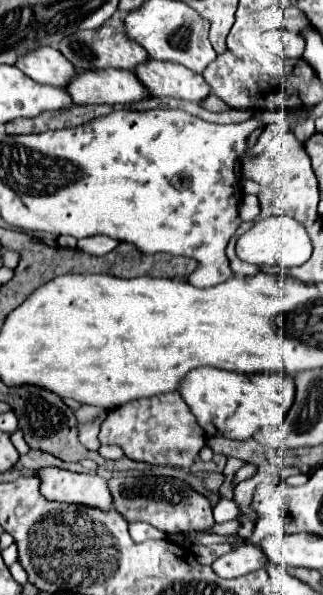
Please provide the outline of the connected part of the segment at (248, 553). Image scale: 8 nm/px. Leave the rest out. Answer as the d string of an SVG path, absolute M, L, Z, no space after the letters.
M243 545L243 547L233 549L231 553L219 557L211 565L211 569L223 579L235 579L235 577L241 577L241 575L261 569L263 561L265 561L265 553L261 551L259 545L253 545L253 547Z

